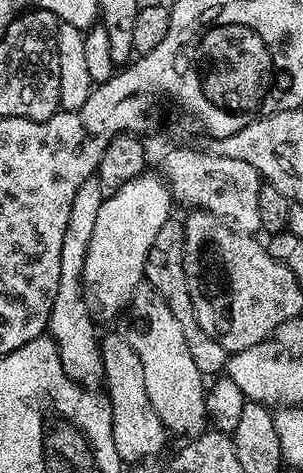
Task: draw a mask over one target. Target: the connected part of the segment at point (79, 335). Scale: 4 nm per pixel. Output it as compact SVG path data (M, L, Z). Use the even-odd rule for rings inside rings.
M91 178L76 190L76 198L72 198L72 211L68 214L68 230L64 230L64 247L60 250L60 282L56 286L56 298L52 302L48 335L58 347L58 357L62 360L62 371L75 382L87 382L95 376L102 375L102 353L100 351L100 336L94 333L95 317L86 304L82 294L82 271L84 258L88 258L88 242L92 242L92 229L96 227L96 218L100 214L100 206L104 199L102 184L97 178Z

